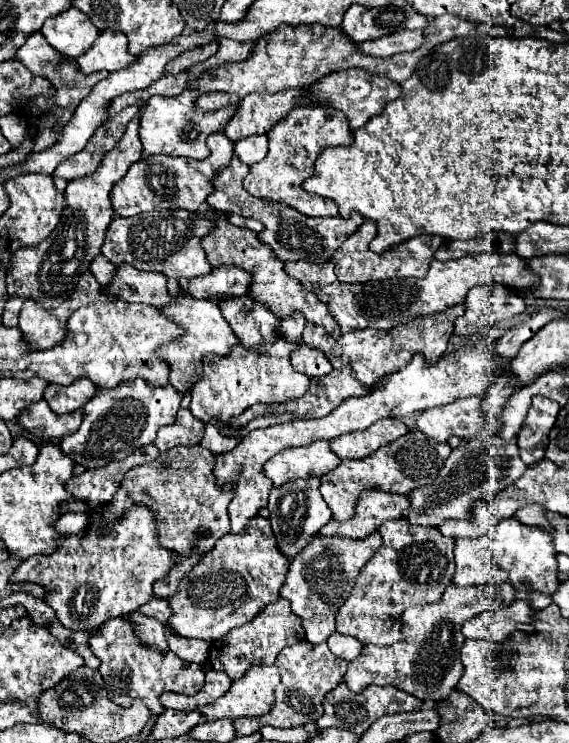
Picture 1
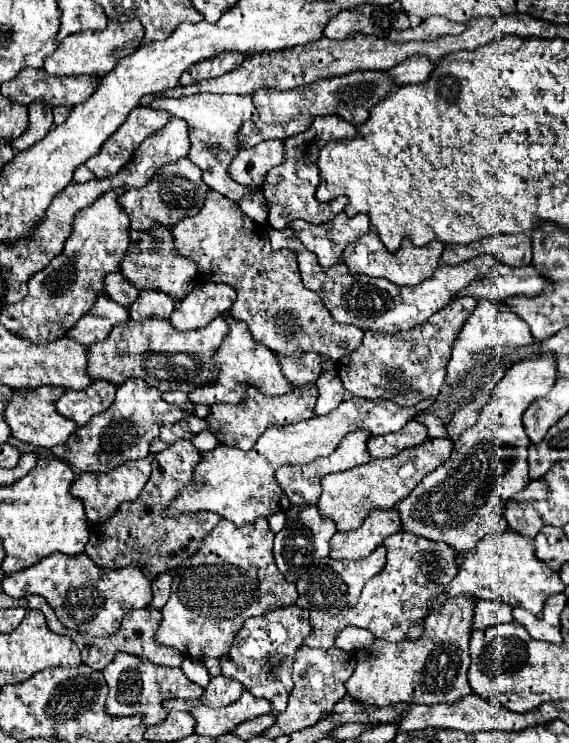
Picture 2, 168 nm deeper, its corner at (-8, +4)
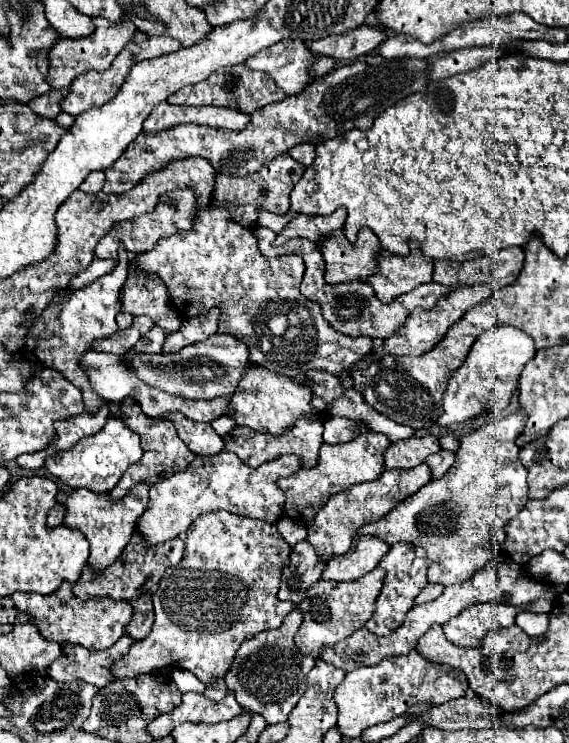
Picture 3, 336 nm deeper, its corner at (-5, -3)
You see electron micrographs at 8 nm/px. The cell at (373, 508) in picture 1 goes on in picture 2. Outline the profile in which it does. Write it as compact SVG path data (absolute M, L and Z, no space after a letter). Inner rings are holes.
M378 509L370 511L362 527L354 531L338 531L330 539L330 557L332 559L362 559L374 551L382 541L400 531L400 515L396 509Z

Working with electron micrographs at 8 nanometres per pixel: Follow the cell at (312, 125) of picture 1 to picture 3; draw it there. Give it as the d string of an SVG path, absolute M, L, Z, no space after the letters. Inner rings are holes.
M337 208L329 216L303 216L301 214L283 228L283 232L275 240L275 246L281 246L291 238L307 238L311 242L319 242L319 238L329 238L335 230L343 230L345 218L347 218L345 208Z

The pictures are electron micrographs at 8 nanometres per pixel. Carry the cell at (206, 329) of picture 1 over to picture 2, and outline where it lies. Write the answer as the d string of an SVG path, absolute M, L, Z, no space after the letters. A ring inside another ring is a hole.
M222 313L222 319L228 323L230 331L224 337L222 345L212 355L212 361L218 369L218 379L190 391L188 393L190 401L192 403L202 403L202 405L214 405L216 401L218 403L220 401L238 403L244 395L244 385L260 387L260 391L264 391L266 395L282 395L282 393L290 391L290 383L286 383L286 377L282 375L282 371L278 367L278 361L274 359L274 353L268 347L264 347L262 343L254 341L246 323L234 319L230 313Z

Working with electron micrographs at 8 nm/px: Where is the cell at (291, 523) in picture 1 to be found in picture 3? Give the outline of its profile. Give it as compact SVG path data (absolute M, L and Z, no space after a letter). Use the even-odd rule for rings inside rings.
M299 542L291 550L289 566L283 568L281 588L277 592L277 598L299 604L301 600L305 600L307 590L315 582L319 582L323 568L325 564L319 564L319 556L311 550L311 544Z

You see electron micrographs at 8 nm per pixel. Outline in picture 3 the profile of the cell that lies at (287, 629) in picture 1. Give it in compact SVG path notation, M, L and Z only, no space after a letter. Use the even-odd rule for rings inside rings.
M293 608L279 628L259 632L251 640L245 640L237 650L231 670L225 678L227 692L235 694L235 700L241 704L241 708L261 714L267 724L285 722L289 712L299 702L301 694L307 690L307 674L315 658L301 654L293 642L293 636L299 630L301 622L303 614L299 612L299 608Z

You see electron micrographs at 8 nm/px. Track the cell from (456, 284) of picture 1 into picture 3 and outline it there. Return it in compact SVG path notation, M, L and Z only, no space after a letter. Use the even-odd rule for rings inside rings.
M257 227L253 230L253 233L258 241L258 246L262 254L267 257L281 256L281 254L297 254L305 260L305 278L303 278L303 284L301 284L301 292L313 300L313 302L319 302L323 304L321 310L323 310L323 316L325 320L341 334L345 336L351 336L351 338L357 338L359 334L361 336L369 336L369 338L389 338L391 334L395 334L395 330L399 330L399 326L403 326L403 322L407 320L407 316L415 310L415 308L425 308L429 310L431 306L435 306L435 302L449 294L451 290L447 290L447 286L439 286L435 282L429 282L429 284L421 284L419 288L395 298L391 304L381 304L377 298L375 298L375 290L359 280L359 282L345 282L345 284L327 284L323 280L323 274L325 274L325 266L323 266L323 256L319 252L319 248L311 242L307 242L305 238L293 238L291 242L285 242L283 246L277 246L273 248L273 241L276 234L263 227Z

